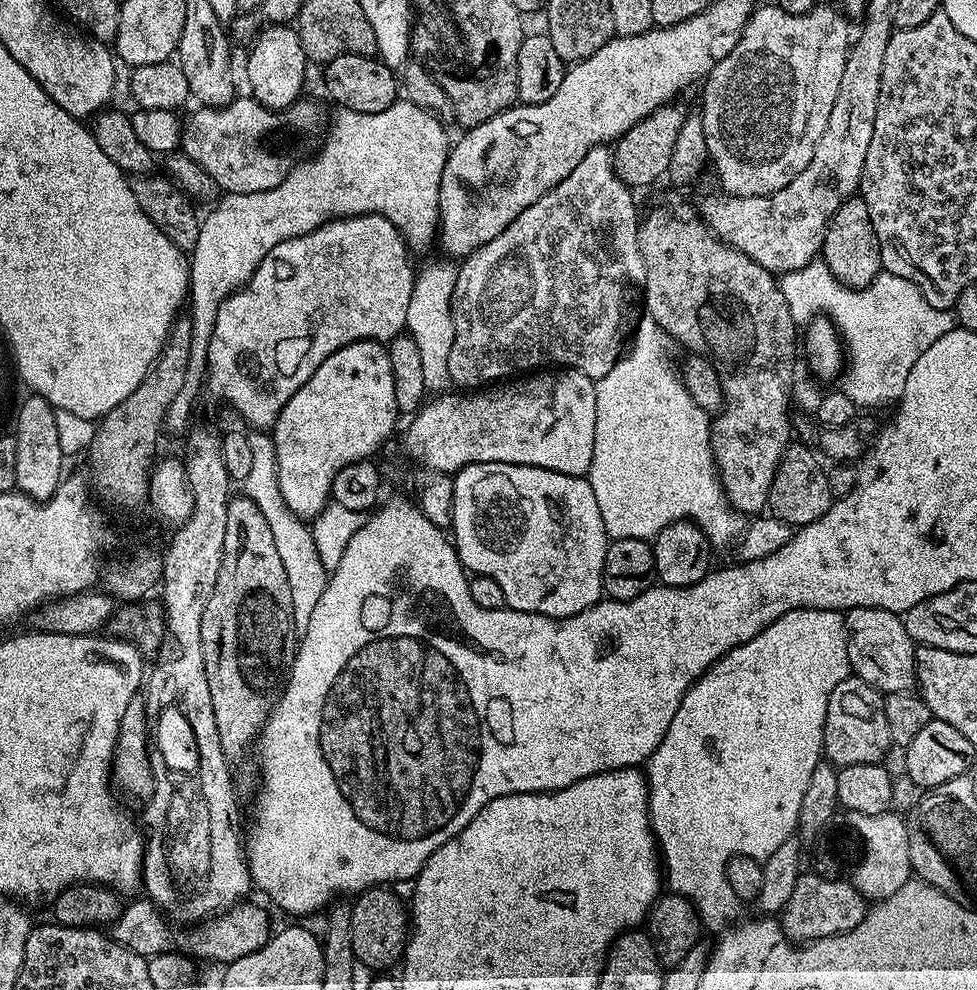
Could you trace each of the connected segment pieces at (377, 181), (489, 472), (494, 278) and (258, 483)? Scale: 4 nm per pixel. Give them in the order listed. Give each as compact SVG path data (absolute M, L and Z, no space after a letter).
M400 98L396 103L391 104L386 110L382 110L378 114L362 114L355 112L349 108L340 108L339 111L331 117L330 123L326 129L324 143L320 145L319 152L315 153L311 158L305 158L299 164L290 170L290 174L286 174L286 178L282 182L278 182L278 186L274 186L265 192L258 194L224 194L219 197L216 209L207 217L201 219L200 229L198 230L198 242L194 242L190 253L190 263L188 266L188 294L190 297L190 308L192 304L192 313L190 319L192 322L192 341L190 342L190 376L193 381L203 381L206 376L208 367L208 343L214 334L214 322L218 319L218 306L231 292L236 292L248 283L249 278L254 274L254 270L258 270L258 266L262 262L262 258L266 258L266 254L270 254L270 250L274 250L274 246L278 246L278 242L286 242L290 238L298 238L302 234L310 234L315 228L320 228L327 224L328 221L346 216L381 216L386 218L394 225L404 239L409 249L424 248L428 243L435 241L438 236L438 225L440 222L440 183L442 182L442 170L448 161L450 151L450 139L448 140L448 132L440 117L432 115L432 113L422 110L418 106L414 106L408 100Z
M482 462L461 468L451 482L450 532L460 562L469 573L494 578L502 586L507 607L565 620L602 599L604 559L610 538L606 526L602 526L602 510L598 510L598 498L594 498L588 479L525 464Z
M601 146L583 153L578 166L574 166L574 170L570 170L570 174L566 174L566 178L562 178L558 186L542 194L542 198L538 198L534 206L522 210L522 214L518 214L518 218L514 218L514 222L510 222L510 226L506 226L506 230L498 234L498 238L490 238L486 246L463 257L456 273L456 285L452 295L454 346L450 346L450 378L457 389L476 390L517 374L544 370L549 366L573 368L594 381L601 380L606 374L610 374L610 370L614 370L621 352L626 347L626 341L642 319L646 266L642 262L642 250L638 250L638 212L636 216L636 200L632 197L635 195L633 189L627 188L618 178L612 165L612 151L611 147Z
M252 430L248 432L248 437L252 452L252 470L242 482L242 492L254 501L258 510L262 510L262 518L266 518L270 534L274 534L274 546L278 546L282 566L286 566L286 582L290 582L296 627L302 630L310 622L310 614L314 614L314 606L318 606L322 590L326 590L330 572L322 566L322 558L318 558L318 546L314 546L311 527L294 515L282 498L282 490L278 487L276 451L271 435L264 430Z

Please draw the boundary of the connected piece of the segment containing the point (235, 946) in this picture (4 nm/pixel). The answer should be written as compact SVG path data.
M141 898L133 904L125 903L123 914L117 918L115 924L111 925L110 935L112 939L129 948L134 954L145 958L151 958L163 952L187 949L197 961L217 960L220 966L227 966L233 964L238 958L246 958L246 954L266 946L266 942L273 935L274 927L272 928L271 922L268 921L267 914L258 905L248 903L236 904L221 912L220 915L195 925L189 931L192 933L184 937L180 932L172 932L173 925L161 915L151 900Z

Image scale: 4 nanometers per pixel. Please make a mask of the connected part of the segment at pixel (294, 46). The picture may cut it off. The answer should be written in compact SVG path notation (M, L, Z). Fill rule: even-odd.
M274 24L265 27L251 41L248 52L248 88L252 99L267 108L288 108L301 99L304 75L310 69L310 61L302 50L295 27Z

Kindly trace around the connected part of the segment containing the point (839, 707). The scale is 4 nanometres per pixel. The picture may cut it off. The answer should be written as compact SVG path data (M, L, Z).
M851 674L834 687L829 696L829 705L826 706L826 720L824 730L824 751L827 763L835 764L837 769L846 766L858 766L859 764L878 764L885 758L888 751L893 751L894 745L890 738L890 722L886 722L886 710L884 709L884 696L871 688L864 680Z

